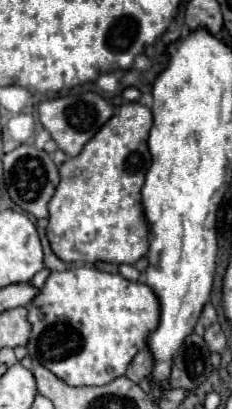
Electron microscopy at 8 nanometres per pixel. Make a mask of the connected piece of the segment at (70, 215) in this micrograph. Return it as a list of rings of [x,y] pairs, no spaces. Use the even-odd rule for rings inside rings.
[[[125,102],[119,112],[85,144],[79,156],[61,164],[61,182],[49,202],[47,238],[63,262],[135,264],[149,250],[145,216],[141,216],[141,184],[149,170],[147,138],[151,110],[139,102]]]

